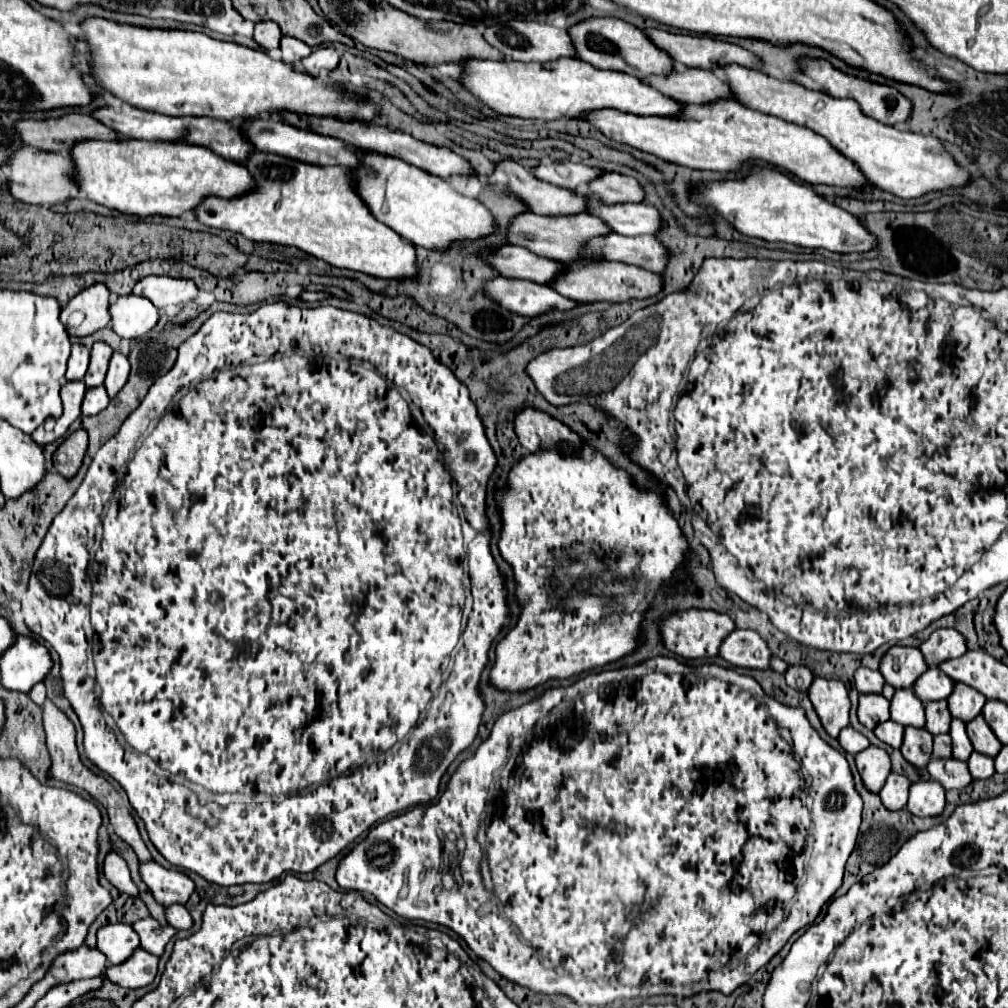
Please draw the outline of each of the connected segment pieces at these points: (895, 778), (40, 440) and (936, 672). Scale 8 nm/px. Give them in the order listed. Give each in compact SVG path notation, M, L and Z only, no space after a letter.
M891 772L885 786L881 788L879 796L889 810L901 810L907 806L907 790L909 790L909 778Z
M75 380L75 382L65 382L61 388L61 400L63 400L63 414L59 418L55 418L53 428L47 432L45 426L37 428L37 432L33 434L33 440L41 446L61 438L69 426L81 416L81 400L85 396L85 382L83 380Z
M927 668L927 672L915 682L913 692L919 700L943 700L953 692L953 680L945 676L939 668Z

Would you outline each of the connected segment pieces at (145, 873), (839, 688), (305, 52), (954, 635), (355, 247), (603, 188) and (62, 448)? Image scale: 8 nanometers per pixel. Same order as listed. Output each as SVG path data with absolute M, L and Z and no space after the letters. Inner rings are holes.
M155 860L141 862L139 874L141 874L141 880L149 886L153 898L163 906L169 906L175 902L185 904L195 888L193 880L187 874L179 870L167 870Z
M815 676L807 694L827 734L837 738L839 730L849 724L851 702L845 684L841 684L841 680L825 680L821 676Z
M283 36L283 38L281 38L281 52L283 52L283 58L281 58L281 60L283 60L285 64L295 64L295 62L299 62L301 58L309 56L309 54L311 54L311 48L309 48L305 42L297 40L297 38Z
M955 628L935 630L927 642L921 644L921 652L929 666L937 666L943 660L957 658L967 652L967 640Z
M253 152L243 164L251 176L257 176L257 188L249 196L237 196L237 200L207 196L201 208L193 210L201 224L243 234L253 242L295 246L337 268L351 268L377 278L417 274L411 242L389 230L367 210L351 190L351 174L345 168L317 168L315 164L301 164L301 160L265 152Z
M605 172L605 176L599 176L593 180L593 184L587 184L591 194L599 194L603 202L617 204L617 202L641 202L643 190L635 178L621 176L615 172Z
M83 428L75 430L59 444L59 448L53 454L53 466L57 468L57 472L61 476L73 478L77 474L77 470L83 462L83 456L87 452L87 444L89 444L89 438Z

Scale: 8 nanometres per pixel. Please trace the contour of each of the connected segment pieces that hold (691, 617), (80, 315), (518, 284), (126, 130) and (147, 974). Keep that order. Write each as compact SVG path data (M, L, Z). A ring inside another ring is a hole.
M677 610L673 614L667 614L659 620L659 634L665 644L665 648L677 656L683 658L703 658L703 656L717 656L721 640L735 630L733 620L727 614L709 612L709 610Z
M97 282L81 290L61 310L61 322L73 336L89 336L109 324L109 288Z
M495 276L493 280L487 280L485 296L489 296L489 300L497 300L497 304L501 304L503 308L509 308L511 312L517 312L527 318L553 308L569 310L577 306L577 302L557 294L545 284L505 276Z
M123 104L119 112L113 106L103 106L93 110L91 116L101 120L107 128L121 132L121 136L137 138L137 140L177 142L183 138L187 128L187 118L165 116L129 104Z
M137 948L137 952L133 952L125 964L107 966L105 974L113 984L119 984L123 988L141 988L153 982L157 974L157 962L157 956L145 952L143 948Z

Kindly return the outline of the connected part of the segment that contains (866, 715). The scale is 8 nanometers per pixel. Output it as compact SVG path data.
M861 694L859 696L859 722L873 730L879 722L889 720L889 710L887 710L887 698L881 694Z

